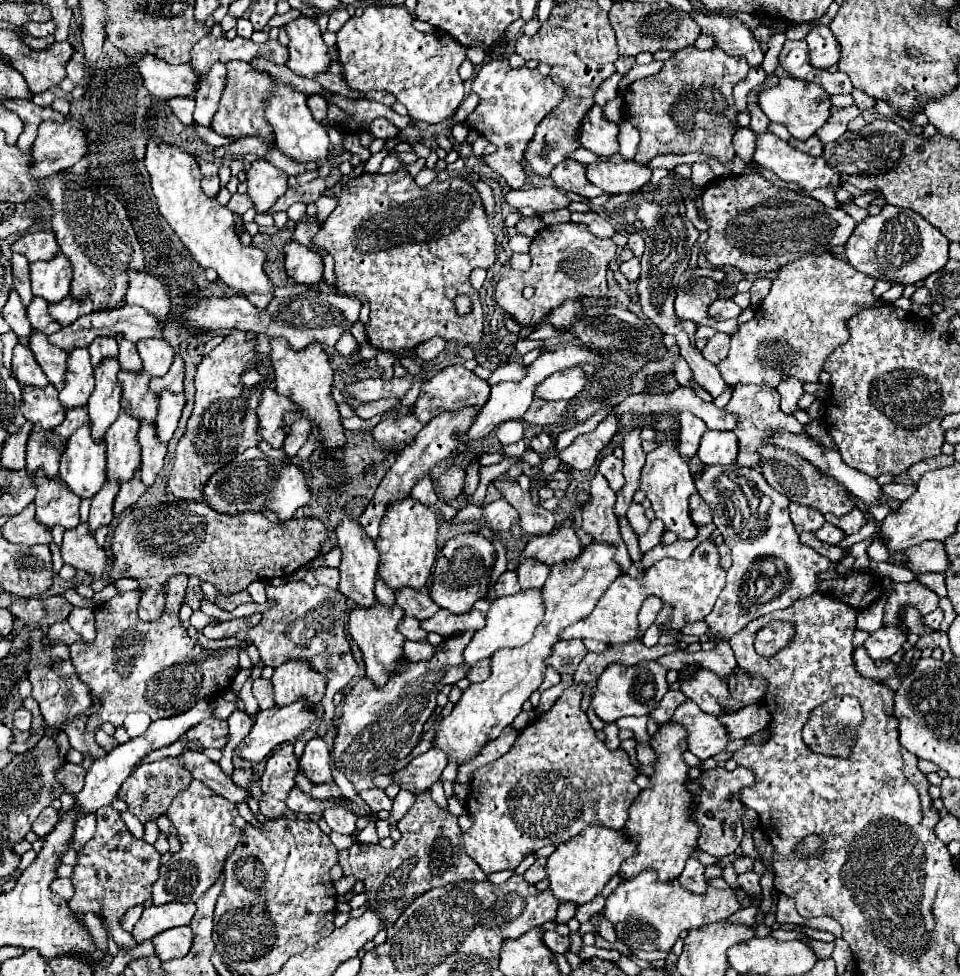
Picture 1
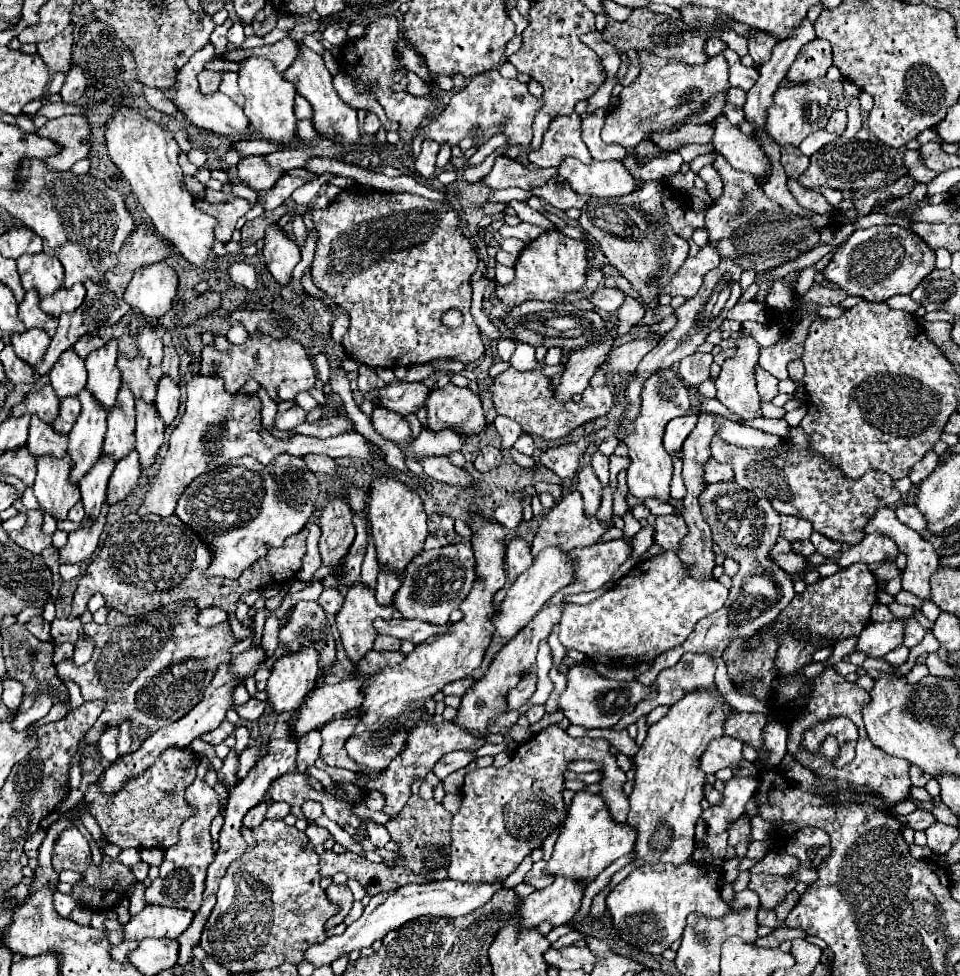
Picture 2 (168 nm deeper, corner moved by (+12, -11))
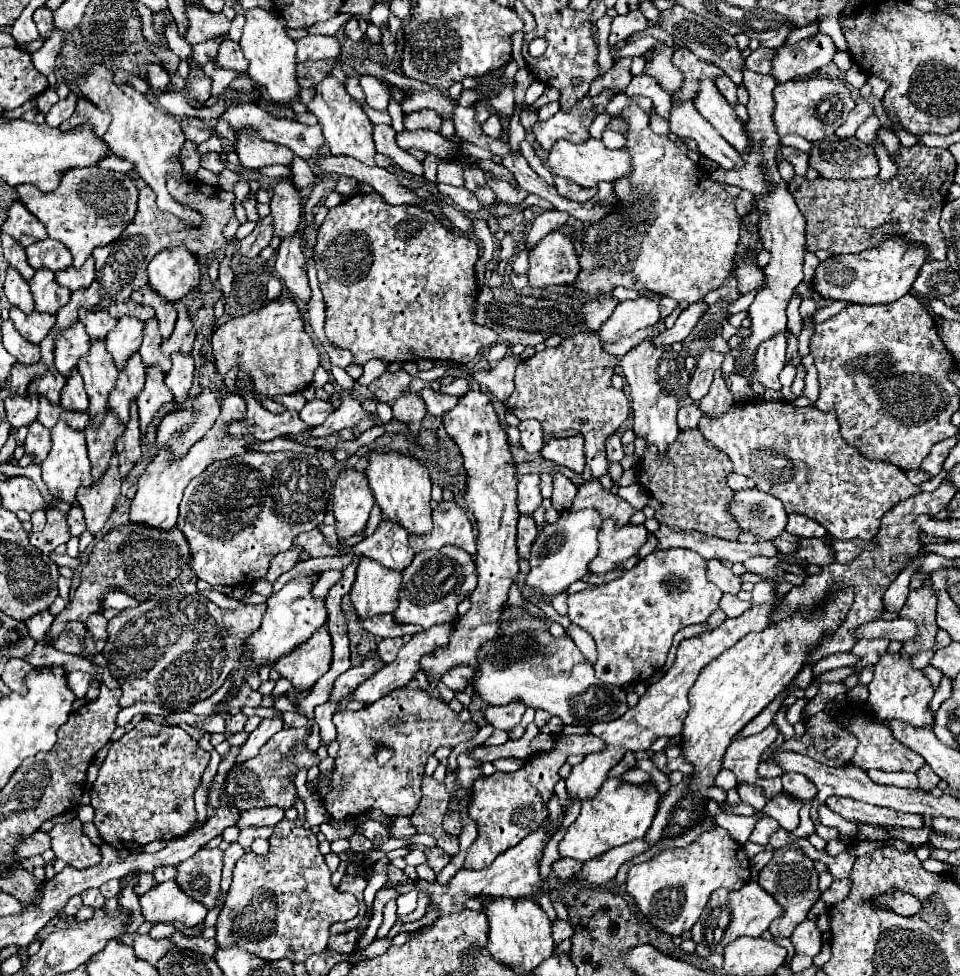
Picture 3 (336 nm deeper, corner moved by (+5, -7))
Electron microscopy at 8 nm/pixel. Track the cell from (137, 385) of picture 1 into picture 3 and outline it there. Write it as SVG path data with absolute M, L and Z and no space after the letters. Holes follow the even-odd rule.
M152 319L144 325L144 341L142 341L138 353L142 357L144 367L160 367L162 373L168 373L170 359L162 355L160 343L162 343L162 337L158 331L158 323L156 323L156 319Z

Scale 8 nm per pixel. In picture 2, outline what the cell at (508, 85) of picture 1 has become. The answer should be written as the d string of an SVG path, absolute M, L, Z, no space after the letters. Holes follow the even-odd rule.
M491 69L487 73L481 73L481 75L475 75L465 89L457 91L449 105L445 107L445 111L441 115L437 115L435 119L431 119L427 125L423 125L423 129L419 129L417 135L413 135L413 153L417 155L421 143L425 139L433 139L437 141L439 145L441 143L449 143L449 145L457 145L467 133L471 133L471 129L477 125L477 131L475 131L475 141L477 137L487 129L487 127L493 127L493 125L501 125L505 123L505 133L509 137L509 143L517 143L523 147L523 151L529 149L529 141L531 141L531 125L533 125L533 119L537 115L537 111L543 107L543 99L539 97L533 97L529 91L527 91L527 85L519 83L517 79L503 79L499 75L497 69Z

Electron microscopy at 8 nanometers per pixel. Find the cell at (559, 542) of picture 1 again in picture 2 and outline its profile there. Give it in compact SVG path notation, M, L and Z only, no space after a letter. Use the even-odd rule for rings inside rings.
M571 491L567 493L549 513L547 517L543 519L535 539L533 539L533 545L531 545L531 553L533 557L537 557L539 551L543 551L547 545L559 545L561 549L575 549L575 547L589 547L593 543L597 543L603 533L609 529L609 525L601 523L597 517L587 517L583 513L583 497L579 491Z

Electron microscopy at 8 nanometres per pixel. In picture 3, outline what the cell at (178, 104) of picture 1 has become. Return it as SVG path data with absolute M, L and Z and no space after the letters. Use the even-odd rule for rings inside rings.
M148 63L146 65L148 71L148 83L154 91L168 91L170 87L170 75L156 63Z

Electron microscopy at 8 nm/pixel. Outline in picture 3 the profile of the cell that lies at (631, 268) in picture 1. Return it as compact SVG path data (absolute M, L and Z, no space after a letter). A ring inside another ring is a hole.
M604 297L604 299L596 299L596 301L588 301L582 307L584 313L584 323L590 331L598 331L602 327L602 323L606 321L606 317L610 317L610 313L614 311L614 307L618 305L618 299L614 297Z

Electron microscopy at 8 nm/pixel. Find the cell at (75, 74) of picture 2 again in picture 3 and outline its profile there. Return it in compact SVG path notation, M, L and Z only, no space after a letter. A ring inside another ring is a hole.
M70 93L66 99L62 99L56 105L52 105L52 109L46 113L46 125L58 127L62 121L66 121L74 113L76 101L78 101L78 95Z

